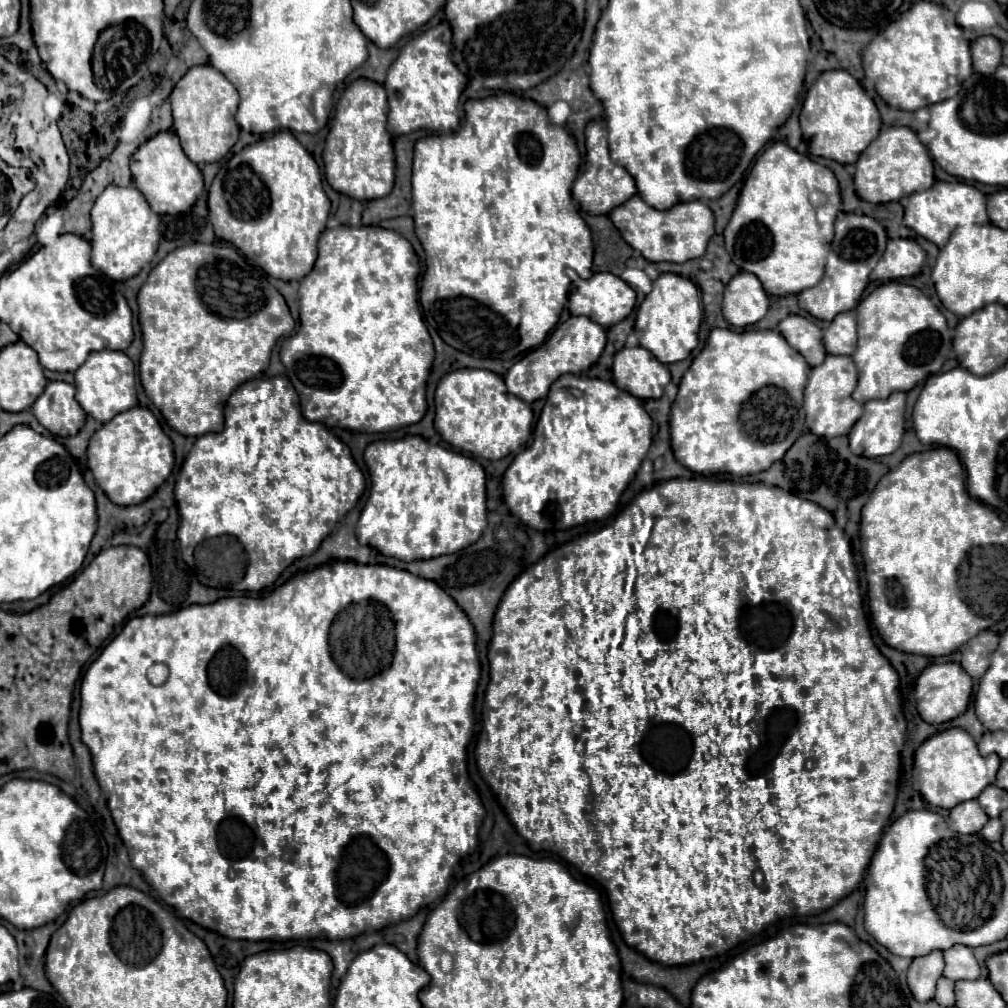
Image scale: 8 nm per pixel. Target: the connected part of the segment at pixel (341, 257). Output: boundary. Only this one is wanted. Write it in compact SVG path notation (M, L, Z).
M338 226L338 228L332 228L332 230L324 230L324 232L322 232L322 236L320 236L320 238L319 238L319 240L318 240L318 258L316 258L316 264L314 264L314 268L312 268L312 272L310 272L310 274L308 274L308 276L304 276L304 278L302 278L302 280L300 280L300 281L288 281L288 282L298 282L298 300L296 300L296 308L294 308L294 310L292 310L292 308L290 308L290 306L288 306L288 307L289 307L289 310L290 310L290 313L291 313L291 315L292 315L292 317L293 317L293 319L294 319L294 321L295 321L295 329L296 329L296 331L297 331L297 332L295 332L295 333L293 333L293 334L292 334L292 335L290 335L290 336L288 336L288 338L286 338L286 340L284 340L284 342L282 342L282 348L280 348L280 358L282 358L282 364L284 364L284 366L286 366L286 374L288 374L288 378L290 378L290 382L292 382L292 384L294 384L294 388L296 388L296 392L298 392L298 396L300 396L300 406L302 406L302 414L304 414L304 416L306 416L306 418L308 418L308 420L310 420L310 422L320 422L320 424L324 424L324 426L328 426L328 428L344 428L344 430L356 430L356 432L390 432L390 430L398 430L398 428L404 428L404 426L410 426L410 424L416 424L416 422L420 422L420 420L422 420L422 416L424 416L424 414L426 414L426 380L428 380L428 374L430 374L430 366L432 366L432 360L434 360L434 346L432 346L432 338L430 338L430 334L428 334L428 330L426 330L426 326L424 326L424 322L422 322L422 316L420 316L420 306L418 306L418 272L420 272L420 268L418 268L418 256L416 256L416 254L414 254L414 248L412 248L412 246L410 246L410 242L408 242L408 240L406 240L406 238L402 238L402 236L400 236L400 234L398 234L398 232L394 232L394 230L386 230L386 228L380 228L380 226L360 226L360 227L354 227L354 226Z

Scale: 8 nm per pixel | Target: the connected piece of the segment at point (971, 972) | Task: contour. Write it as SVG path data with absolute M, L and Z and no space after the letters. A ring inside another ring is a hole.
M954 944L944 950L944 976L952 982L956 980L974 980L980 976L980 966L968 946Z

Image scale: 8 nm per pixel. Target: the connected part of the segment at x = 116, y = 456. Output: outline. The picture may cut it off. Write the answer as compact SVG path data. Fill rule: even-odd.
M136 406L114 416L94 432L88 444L88 468L92 470L96 484L114 504L120 506L134 506L150 498L156 488L166 482L172 466L172 442L160 428L156 416L144 406Z

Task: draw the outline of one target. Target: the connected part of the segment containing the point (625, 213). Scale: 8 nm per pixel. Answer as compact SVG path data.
M636 194L624 204L616 206L608 216L622 232L622 238L650 262L686 262L700 258L706 252L710 236L714 234L714 214L700 200L680 202L670 210L656 210Z

